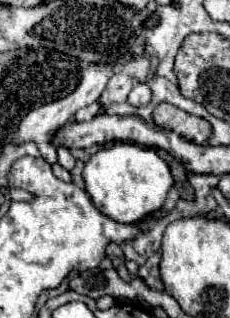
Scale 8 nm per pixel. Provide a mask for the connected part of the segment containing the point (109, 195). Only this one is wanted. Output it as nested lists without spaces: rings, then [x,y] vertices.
[[[116,141],[112,147],[96,151],[82,171],[86,193],[90,195],[94,207],[118,223],[136,223],[148,213],[160,209],[172,187],[170,167],[158,153],[150,147],[140,147],[136,143]]]

